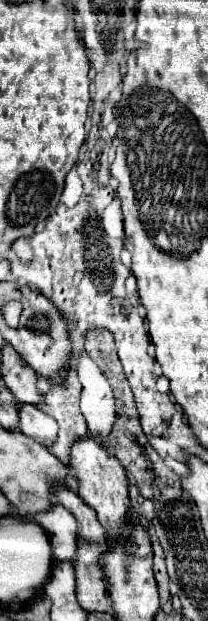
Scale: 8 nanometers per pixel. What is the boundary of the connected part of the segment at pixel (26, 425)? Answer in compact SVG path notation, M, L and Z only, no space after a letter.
M17 404L19 410L19 430L23 434L27 434L29 438L47 444L53 442L57 436L57 422L43 414L41 410L37 410L31 404Z

